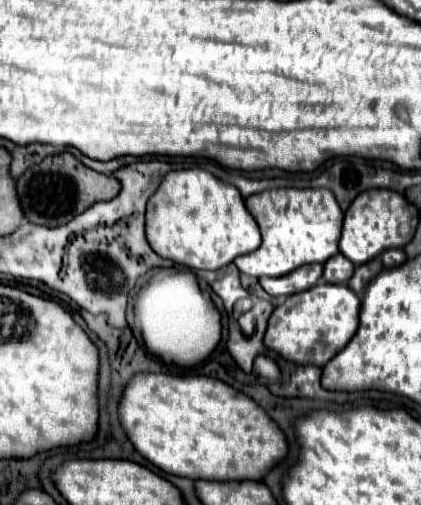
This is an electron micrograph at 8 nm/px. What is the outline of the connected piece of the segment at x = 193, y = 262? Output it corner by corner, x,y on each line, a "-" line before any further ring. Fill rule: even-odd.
189,168
189,170
175,170
169,172
153,198
147,202
147,214
145,214
145,238
155,254
161,258
173,260
177,264
183,264
187,268
195,270
219,270
233,262
241,254
249,254
259,248
261,234
259,226
245,208
245,202
235,186
229,186
215,178
211,172
205,172
201,168

